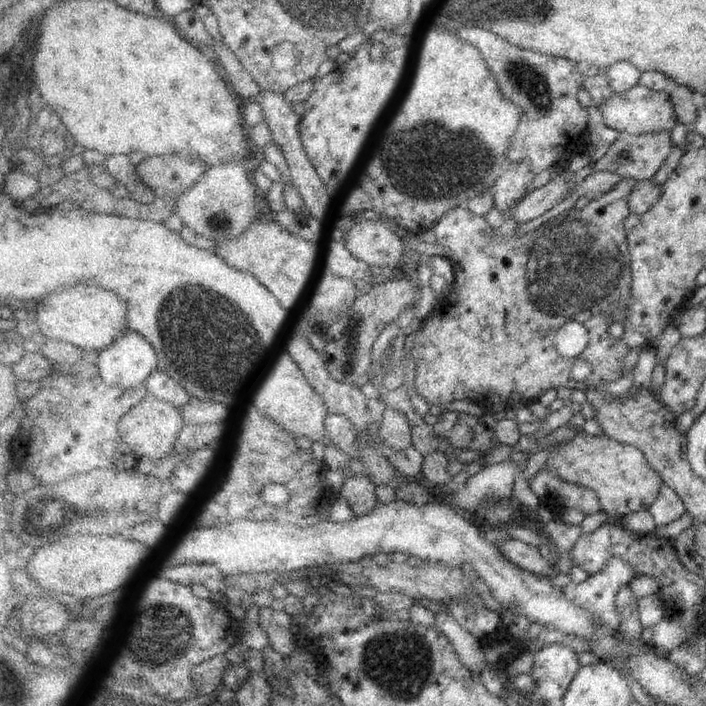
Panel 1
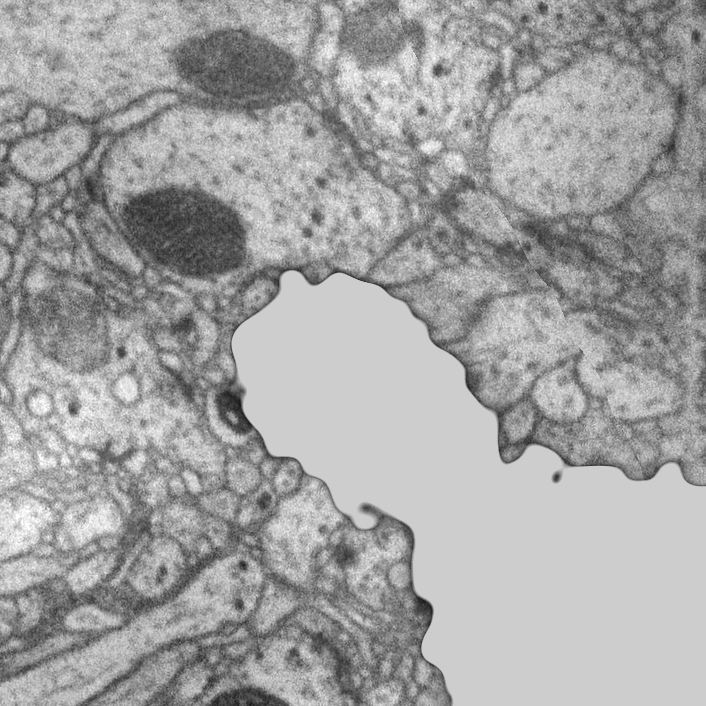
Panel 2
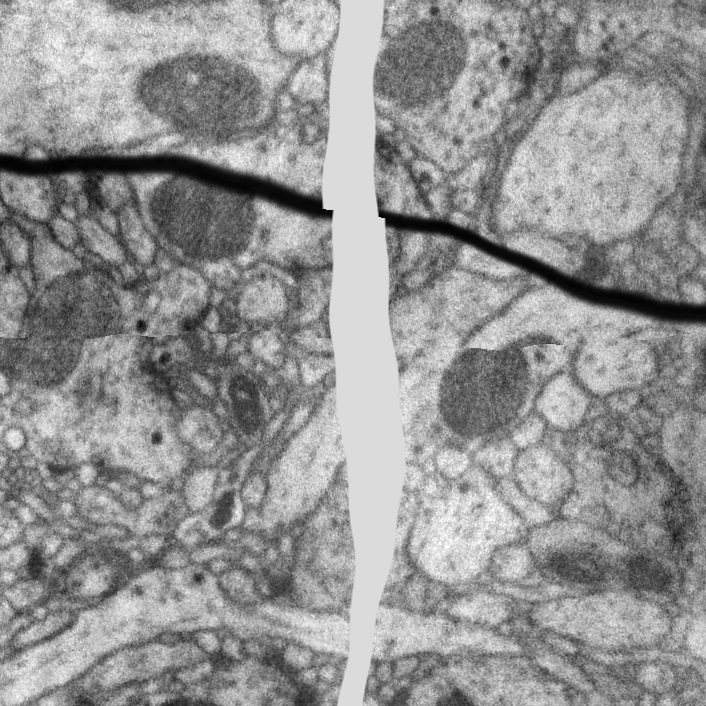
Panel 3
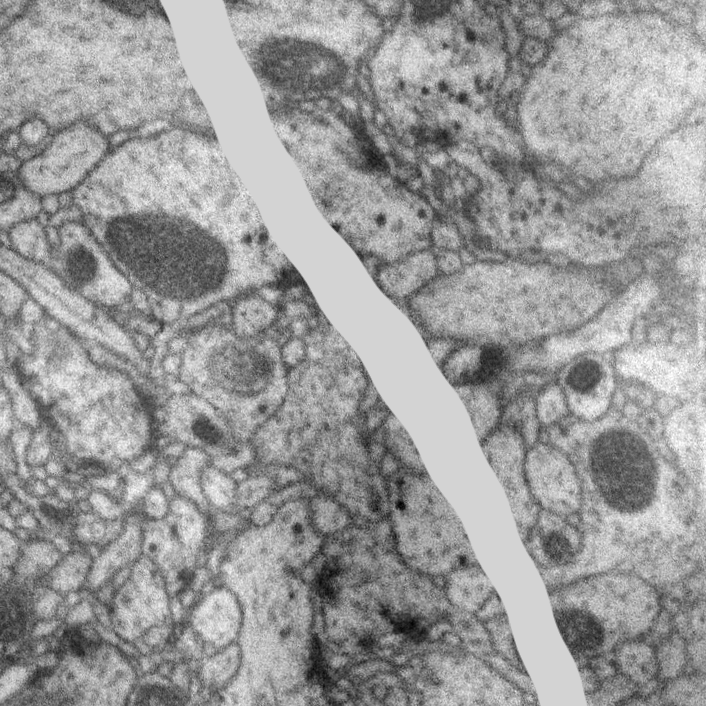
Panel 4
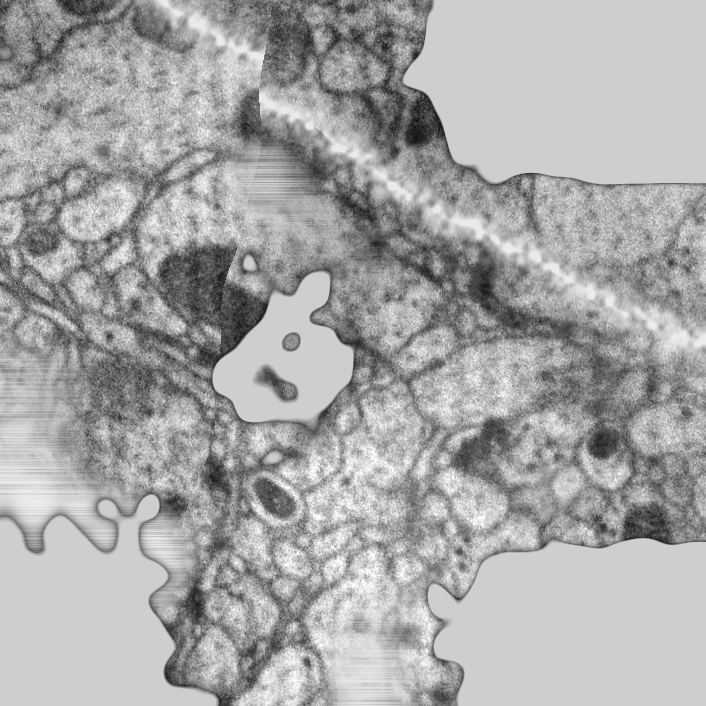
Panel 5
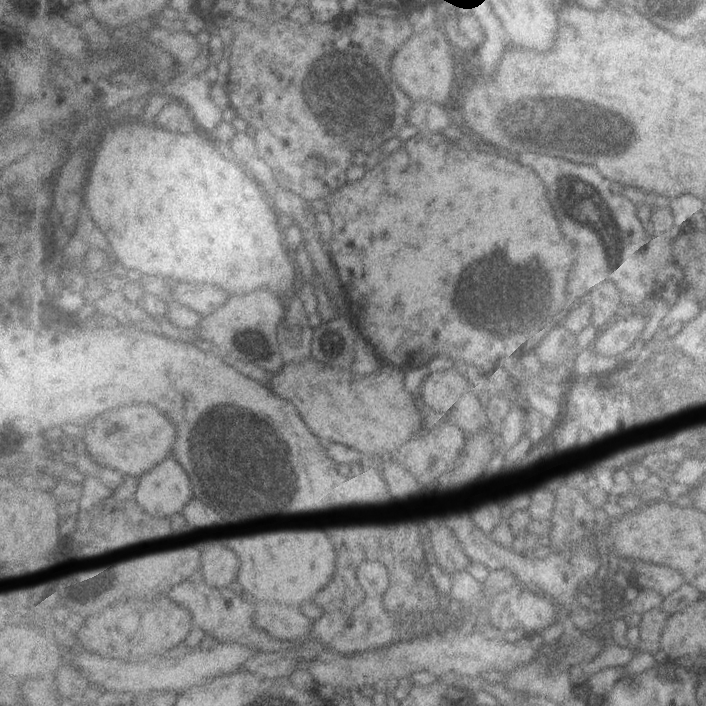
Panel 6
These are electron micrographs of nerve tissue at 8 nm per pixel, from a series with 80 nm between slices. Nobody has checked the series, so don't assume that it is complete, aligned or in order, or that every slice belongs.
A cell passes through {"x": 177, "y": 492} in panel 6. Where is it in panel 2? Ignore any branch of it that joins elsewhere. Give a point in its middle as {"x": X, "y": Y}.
{"x": 556, "y": 396}

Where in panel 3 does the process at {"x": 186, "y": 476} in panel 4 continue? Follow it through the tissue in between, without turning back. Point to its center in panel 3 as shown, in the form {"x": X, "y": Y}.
{"x": 57, "y": 345}

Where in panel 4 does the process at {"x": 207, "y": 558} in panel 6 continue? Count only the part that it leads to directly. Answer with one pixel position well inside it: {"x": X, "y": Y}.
{"x": 467, "y": 588}

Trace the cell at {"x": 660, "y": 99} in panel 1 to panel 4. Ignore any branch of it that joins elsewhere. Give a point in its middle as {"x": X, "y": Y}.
{"x": 67, "y": 160}

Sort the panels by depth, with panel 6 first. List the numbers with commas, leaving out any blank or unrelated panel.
6, 1, 3, 2, 5, 4

